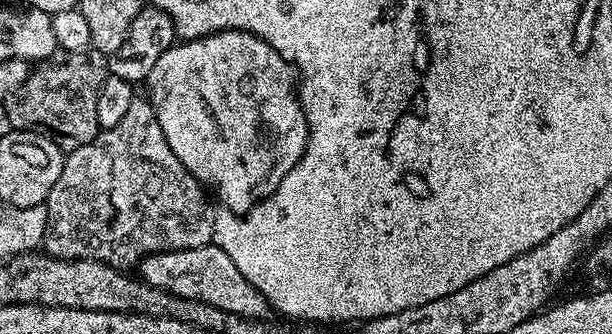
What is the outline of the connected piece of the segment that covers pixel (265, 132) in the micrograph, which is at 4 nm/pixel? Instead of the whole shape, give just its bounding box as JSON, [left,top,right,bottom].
[144,29,310,215]

